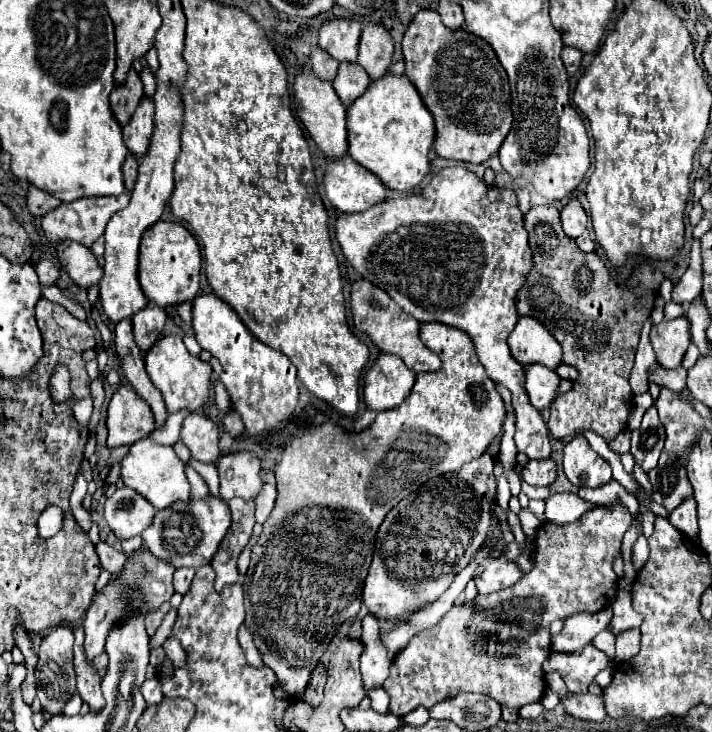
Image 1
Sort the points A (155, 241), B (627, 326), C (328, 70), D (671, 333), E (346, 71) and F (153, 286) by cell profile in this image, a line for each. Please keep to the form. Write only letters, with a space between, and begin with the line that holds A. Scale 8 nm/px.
A F
B
C
D
E

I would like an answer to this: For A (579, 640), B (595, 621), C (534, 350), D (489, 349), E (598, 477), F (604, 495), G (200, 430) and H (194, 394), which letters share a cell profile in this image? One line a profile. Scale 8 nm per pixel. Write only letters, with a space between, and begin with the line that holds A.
A B
C
D
E
F
G
H

